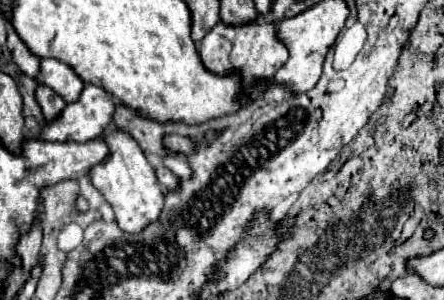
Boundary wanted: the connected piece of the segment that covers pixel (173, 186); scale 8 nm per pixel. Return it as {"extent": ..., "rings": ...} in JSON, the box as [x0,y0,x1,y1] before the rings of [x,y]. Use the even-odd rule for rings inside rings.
{"extent":[157,166,179,192],"rings":[[[165,166],[157,168],[157,180],[161,182],[161,186],[165,186],[169,192],[177,190],[179,186],[179,178],[175,178],[175,174],[171,174],[171,170],[167,170]]]}

